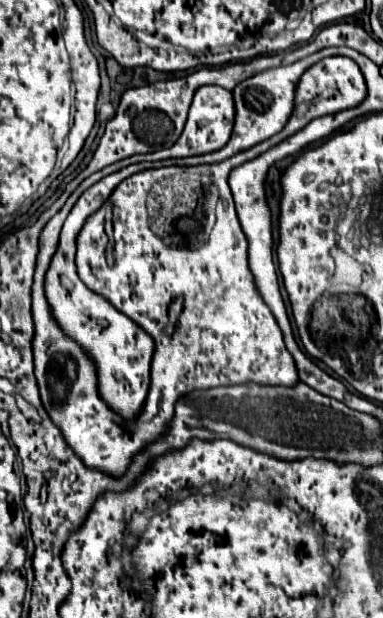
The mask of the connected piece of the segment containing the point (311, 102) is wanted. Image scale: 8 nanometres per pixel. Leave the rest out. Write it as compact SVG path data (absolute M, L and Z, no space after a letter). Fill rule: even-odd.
M331 56L319 60L299 78L295 88L293 114L279 134L219 164L197 166L197 172L209 176L221 192L217 206L217 224L209 234L209 244L205 242L199 250L167 246L151 232L147 224L147 194L157 180L163 180L171 174L171 168L137 172L123 180L111 194L111 220L115 226L113 266L107 264L105 256L109 242L105 234L105 214L103 210L99 210L89 216L77 238L77 272L91 290L109 298L109 302L117 310L121 310L151 334L151 338L155 340L155 352L151 362L151 386L143 404L147 406L147 416L125 420L117 412L113 412L103 402L103 398L95 398L97 390L87 390L87 386L79 390L79 398L67 398L67 394L41 398L51 420L63 430L67 444L85 462L85 466L97 468L111 476L123 474L131 456L167 430L177 398L195 388L215 388L245 382L271 386L297 384L299 378L293 356L287 352L279 326L271 310L259 296L251 270L247 266L247 238L237 220L231 190L227 186L227 176L235 166L263 154L277 142L307 126L313 118L359 106L365 94L365 78L351 58ZM177 296L183 296L183 314L179 314L175 332L167 334L167 310Z

